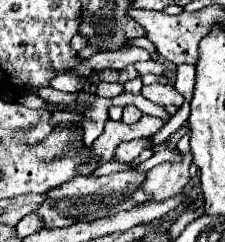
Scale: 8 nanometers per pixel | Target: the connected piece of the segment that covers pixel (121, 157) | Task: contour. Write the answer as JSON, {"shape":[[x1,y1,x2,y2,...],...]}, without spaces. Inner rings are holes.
{"shape":[[145,137,145,139,133,139,127,143,121,143,115,151,115,161,121,163,131,163,133,159,137,159,141,155,141,151,151,149,153,147,153,137]]}

